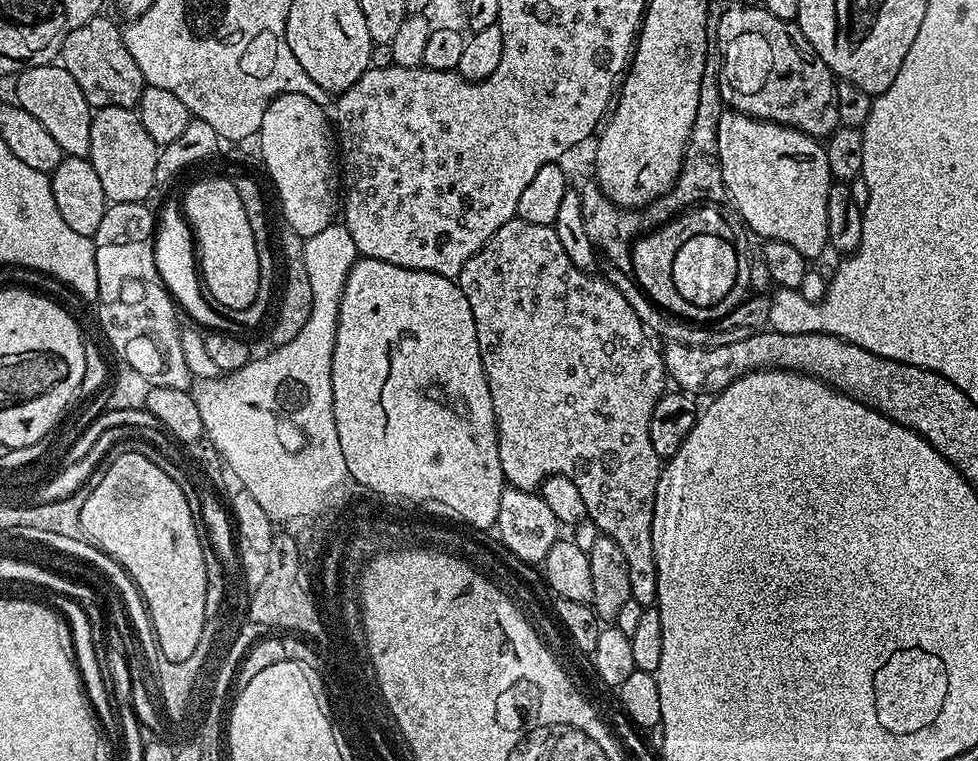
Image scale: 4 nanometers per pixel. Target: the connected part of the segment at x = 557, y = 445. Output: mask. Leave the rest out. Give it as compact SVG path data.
M513 218L510 222L506 222L502 226L498 226L498 230L486 242L486 246L482 250L478 250L478 254L474 254L474 258L470 258L470 262L466 262L466 266L462 266L458 283L462 294L466 294L466 302L470 302L470 314L474 314L474 330L478 334L478 350L482 354L482 366L486 374L486 382L490 386L490 402L494 402L494 414L496 415L496 433L498 434L498 458L502 462L502 474L505 481L511 487L518 490L526 490L527 492L535 492L540 487L540 483L547 476L561 476L562 478L570 478L570 482L574 482L574 486L578 486L578 491L582 494L582 502L586 502L586 510L588 511L587 519L594 522L597 526L599 535L614 538L614 542L618 542L622 554L626 558L626 566L630 566L630 594L635 602L641 604L645 608L651 608L656 603L656 595L658 594L658 566L654 558L654 534L652 527L654 526L654 498L658 490L658 482L660 481L660 469L662 467L662 457L654 454L654 446L650 446L650 414L654 414L654 406L658 402L658 398L662 398L662 394L666 391L666 373L664 371L664 358L659 347L652 345L653 337L650 335L648 328L645 327L643 320L632 307L629 300L624 297L607 283L603 275L593 274L591 272L583 272L569 259L569 255L562 250L562 245L558 240L558 234L555 233L551 224L535 224L534 222L526 222L519 218Z

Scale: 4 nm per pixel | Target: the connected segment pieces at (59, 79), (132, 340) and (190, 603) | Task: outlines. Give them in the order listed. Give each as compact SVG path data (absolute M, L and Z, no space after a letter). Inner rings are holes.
M56 62L25 68L15 80L15 103L22 110L26 110L26 114L34 114L34 118L42 122L46 134L54 137L54 142L58 142L65 156L87 157L90 150L90 122L94 109L86 102L86 94L82 94L78 82L70 78L65 68Z
M109 203L94 237L100 324L123 363L146 378L154 387L189 391L194 377L186 366L180 341L181 321L176 321L178 305L164 287L155 266L157 217L147 203Z
M122 454L122 458L118 458L118 462L114 462L114 466L107 471L100 488L92 492L92 500L86 500L88 504L84 507L84 528L88 528L88 532L100 540L99 550L120 556L120 560L128 564L128 569L136 572L140 588L148 592L148 604L152 604L152 616L156 616L156 628L160 628L160 644L164 644L164 652L168 657L178 662L190 657L202 635L208 585L206 562L202 562L200 545L202 532L194 515L193 501L192 504L188 501L183 490L182 484L174 482L149 459L139 454Z

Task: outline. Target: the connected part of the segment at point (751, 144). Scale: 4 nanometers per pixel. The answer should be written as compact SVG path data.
M725 110L722 118L718 118L718 158L731 203L736 203L750 231L757 232L764 240L787 242L798 250L798 254L809 258L826 252L826 194L834 181L826 162L824 144L817 137L807 136L797 128L787 128L769 120L755 120L741 112Z

